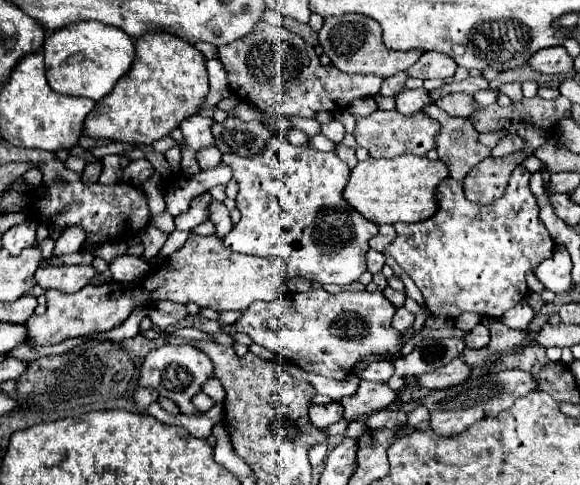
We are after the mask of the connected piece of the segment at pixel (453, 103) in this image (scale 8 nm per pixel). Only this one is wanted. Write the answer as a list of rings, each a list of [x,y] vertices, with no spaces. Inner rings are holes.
[[[449,93],[443,95],[435,101],[435,105],[439,105],[445,113],[453,115],[453,117],[469,117],[473,111],[479,109],[479,105],[475,103],[475,99],[467,93]]]

